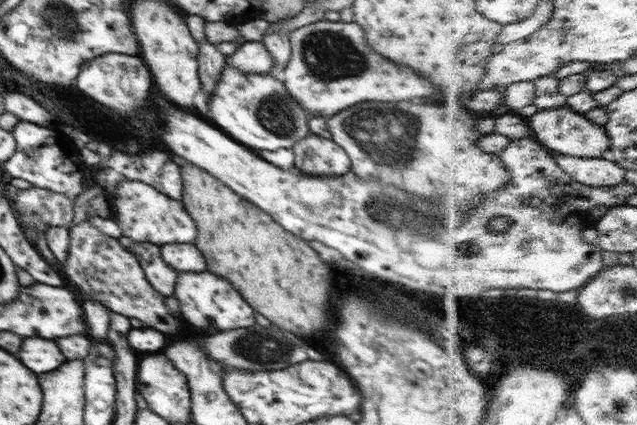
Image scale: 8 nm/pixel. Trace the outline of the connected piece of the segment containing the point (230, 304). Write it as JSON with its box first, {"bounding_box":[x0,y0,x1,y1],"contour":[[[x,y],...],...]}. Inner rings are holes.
{"bounding_box":[174,273,254,329],"contour":[[[180,273],[176,279],[174,297],[180,303],[180,315],[198,329],[236,329],[254,325],[254,311],[242,295],[222,277],[212,273]],[[214,325],[214,327],[212,327]]]}

